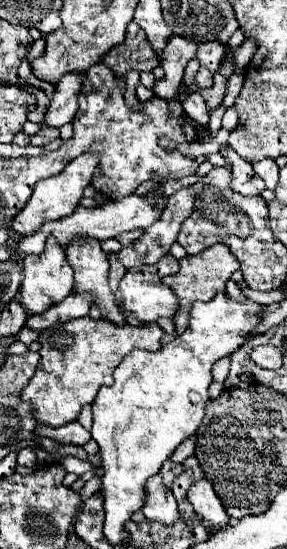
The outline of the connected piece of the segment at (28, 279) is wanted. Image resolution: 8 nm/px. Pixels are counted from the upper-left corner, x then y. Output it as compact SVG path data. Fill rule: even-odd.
M48 240L46 250L40 256L30 256L24 258L24 278L22 278L22 288L20 288L20 302L30 314L42 314L50 306L60 304L70 292L74 284L74 272L66 260L64 250L56 244L56 240Z

